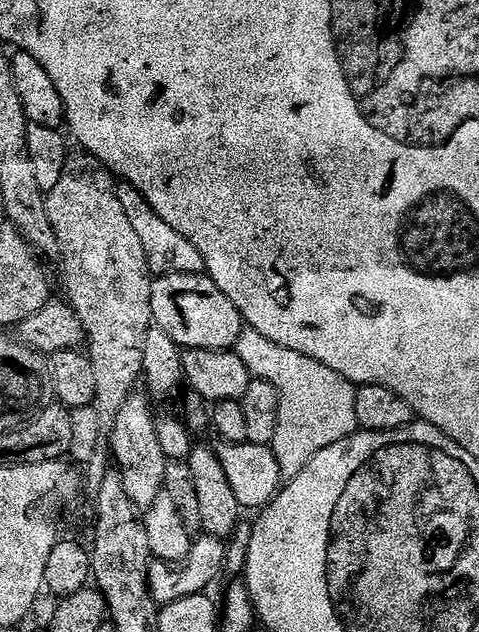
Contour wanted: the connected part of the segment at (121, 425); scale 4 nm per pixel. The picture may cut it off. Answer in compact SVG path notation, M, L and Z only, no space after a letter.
M131 396L124 408L120 408L120 416L116 416L116 428L112 428L110 449L113 465L124 480L124 492L128 494L128 500L132 500L136 507L147 508L164 492L168 459L160 449L160 436L156 436L158 424L156 414L150 411L151 399L138 397Z

